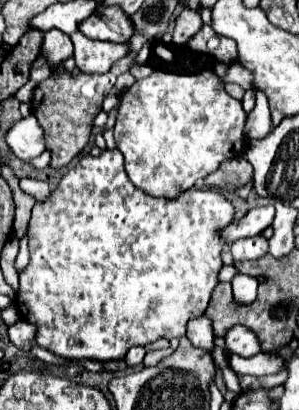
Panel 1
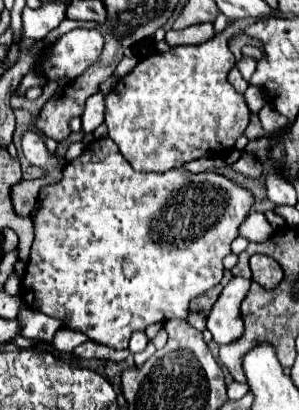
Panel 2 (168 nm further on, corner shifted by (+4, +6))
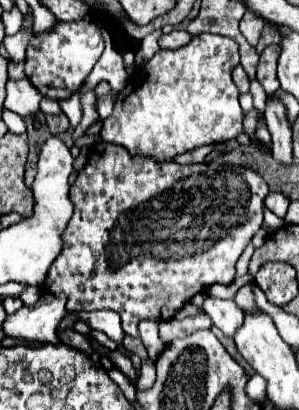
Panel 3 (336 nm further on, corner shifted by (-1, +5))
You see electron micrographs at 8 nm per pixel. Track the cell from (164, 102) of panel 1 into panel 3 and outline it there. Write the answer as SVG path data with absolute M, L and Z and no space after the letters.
M201 34L183 48L159 50L149 62L135 68L135 72L129 76L127 86L119 92L113 114L103 120L103 140L127 148L133 156L147 154L163 162L173 160L175 154L189 152L205 144L237 138L237 134L243 132L243 110L237 100L239 90L235 90L235 84L231 80L231 72L237 64L239 48L235 46L235 40L219 34Z

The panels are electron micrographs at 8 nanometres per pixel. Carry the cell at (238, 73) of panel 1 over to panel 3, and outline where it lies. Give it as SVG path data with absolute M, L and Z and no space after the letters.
M267 22L267 26L263 28L263 34L261 34L261 40L259 40L259 44L257 44L255 48L257 48L257 52L261 52L265 46L269 46L269 44L277 44L277 42L281 42L279 30L275 28L275 24Z

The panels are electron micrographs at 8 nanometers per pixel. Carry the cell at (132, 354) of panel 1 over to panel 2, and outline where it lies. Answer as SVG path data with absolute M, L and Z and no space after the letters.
M134 333L132 339L130 339L130 353L140 353L146 349L146 343L148 343L148 337L146 333Z

